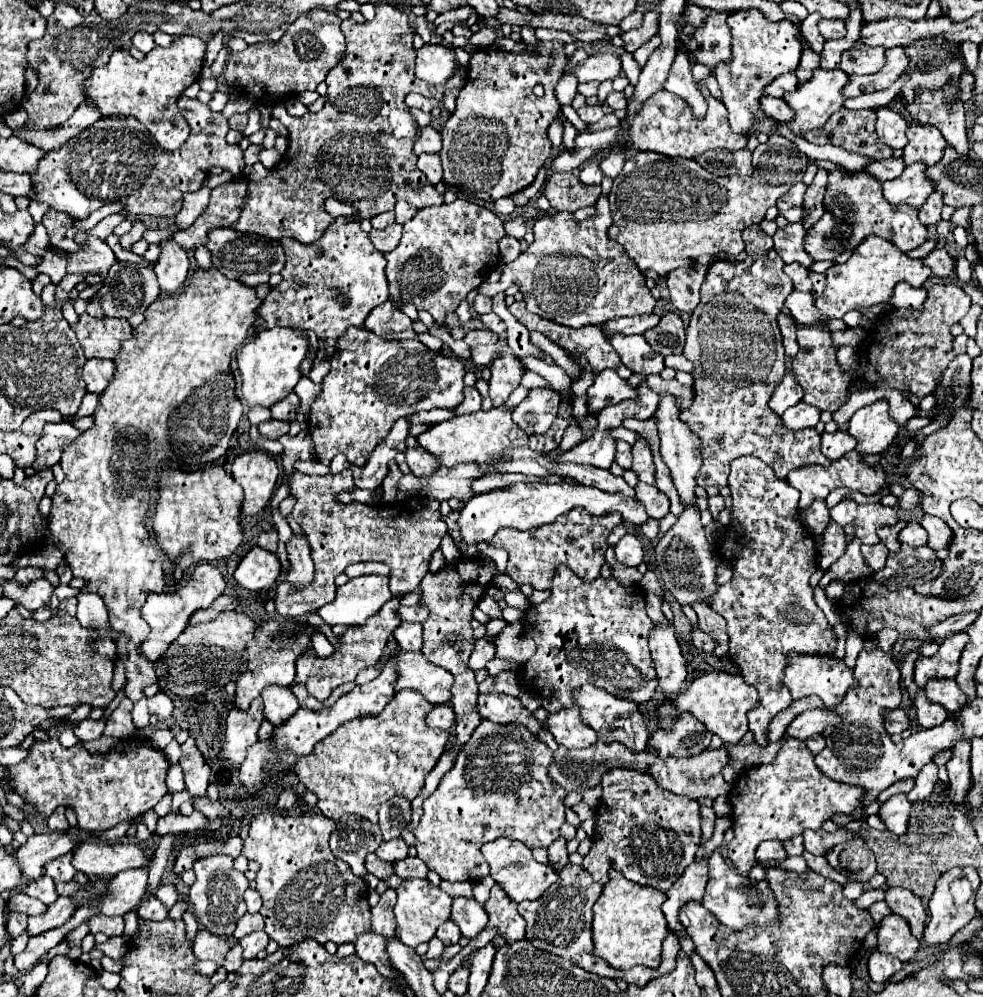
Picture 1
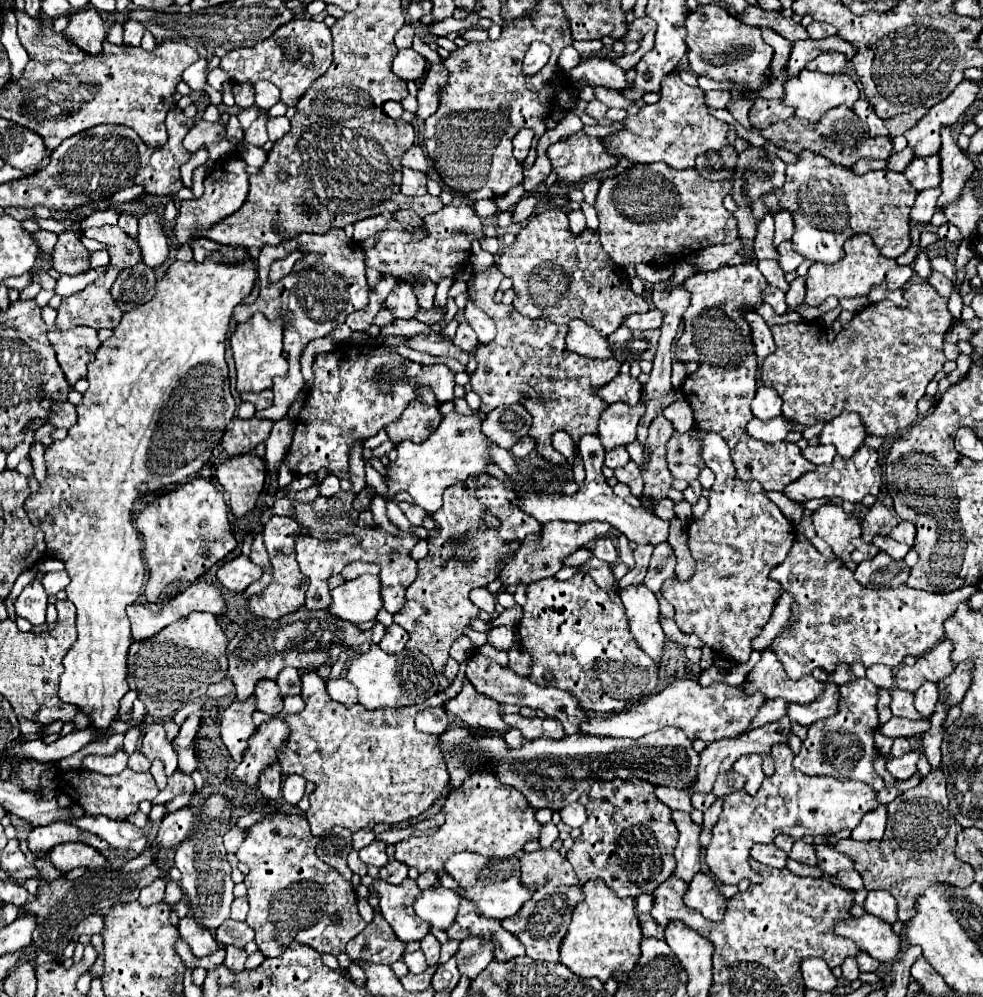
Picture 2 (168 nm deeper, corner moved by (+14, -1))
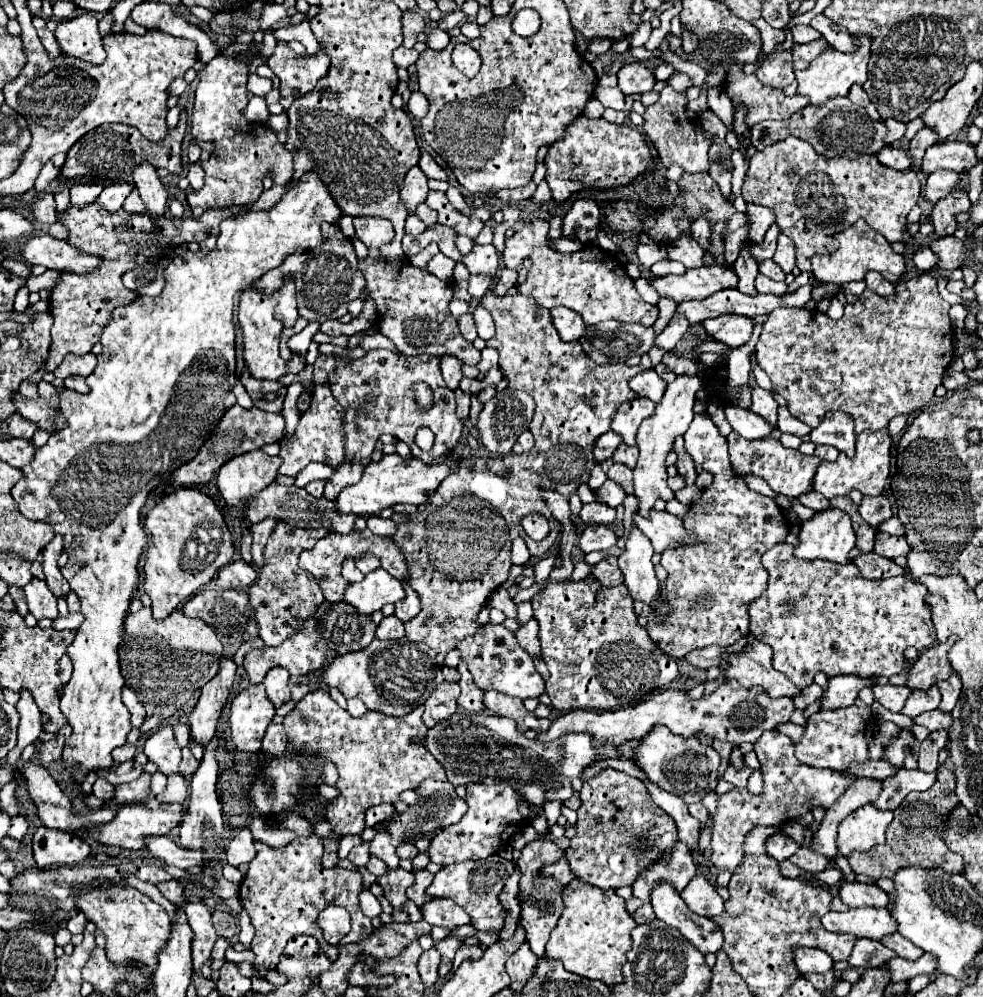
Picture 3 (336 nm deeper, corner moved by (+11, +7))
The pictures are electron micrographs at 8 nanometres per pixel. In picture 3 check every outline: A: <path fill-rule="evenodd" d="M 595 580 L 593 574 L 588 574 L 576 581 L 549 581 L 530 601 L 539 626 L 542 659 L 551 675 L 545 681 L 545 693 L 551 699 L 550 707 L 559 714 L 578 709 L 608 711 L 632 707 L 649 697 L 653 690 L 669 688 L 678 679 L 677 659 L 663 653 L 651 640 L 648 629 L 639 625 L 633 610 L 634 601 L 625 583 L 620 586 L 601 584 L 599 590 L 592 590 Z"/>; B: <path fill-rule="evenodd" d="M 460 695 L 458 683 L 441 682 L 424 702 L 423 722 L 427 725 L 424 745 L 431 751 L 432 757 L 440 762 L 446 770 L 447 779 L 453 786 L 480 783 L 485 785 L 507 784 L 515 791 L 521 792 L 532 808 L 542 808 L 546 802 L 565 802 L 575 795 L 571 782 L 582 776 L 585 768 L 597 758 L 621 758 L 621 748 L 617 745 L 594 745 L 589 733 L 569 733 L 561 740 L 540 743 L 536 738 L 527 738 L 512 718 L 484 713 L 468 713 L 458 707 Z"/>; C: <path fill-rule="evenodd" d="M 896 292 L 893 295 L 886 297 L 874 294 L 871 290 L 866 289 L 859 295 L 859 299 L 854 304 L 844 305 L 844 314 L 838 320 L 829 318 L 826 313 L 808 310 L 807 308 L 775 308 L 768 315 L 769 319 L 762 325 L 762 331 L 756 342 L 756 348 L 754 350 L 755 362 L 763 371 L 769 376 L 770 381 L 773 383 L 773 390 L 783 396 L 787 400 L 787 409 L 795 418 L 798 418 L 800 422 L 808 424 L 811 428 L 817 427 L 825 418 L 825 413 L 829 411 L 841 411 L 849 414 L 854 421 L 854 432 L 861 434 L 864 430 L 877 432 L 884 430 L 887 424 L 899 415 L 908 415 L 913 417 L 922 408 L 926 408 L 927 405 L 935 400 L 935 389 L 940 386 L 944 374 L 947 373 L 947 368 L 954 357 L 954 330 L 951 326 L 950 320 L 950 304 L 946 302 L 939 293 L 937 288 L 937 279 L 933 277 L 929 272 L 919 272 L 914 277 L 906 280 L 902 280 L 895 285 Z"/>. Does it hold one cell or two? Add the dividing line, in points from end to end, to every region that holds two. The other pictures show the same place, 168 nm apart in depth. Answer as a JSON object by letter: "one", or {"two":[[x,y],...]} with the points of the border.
{"A":"one","B":{"two":[[459,708],[446,719],[438,721],[428,729]]},"C":"one"}

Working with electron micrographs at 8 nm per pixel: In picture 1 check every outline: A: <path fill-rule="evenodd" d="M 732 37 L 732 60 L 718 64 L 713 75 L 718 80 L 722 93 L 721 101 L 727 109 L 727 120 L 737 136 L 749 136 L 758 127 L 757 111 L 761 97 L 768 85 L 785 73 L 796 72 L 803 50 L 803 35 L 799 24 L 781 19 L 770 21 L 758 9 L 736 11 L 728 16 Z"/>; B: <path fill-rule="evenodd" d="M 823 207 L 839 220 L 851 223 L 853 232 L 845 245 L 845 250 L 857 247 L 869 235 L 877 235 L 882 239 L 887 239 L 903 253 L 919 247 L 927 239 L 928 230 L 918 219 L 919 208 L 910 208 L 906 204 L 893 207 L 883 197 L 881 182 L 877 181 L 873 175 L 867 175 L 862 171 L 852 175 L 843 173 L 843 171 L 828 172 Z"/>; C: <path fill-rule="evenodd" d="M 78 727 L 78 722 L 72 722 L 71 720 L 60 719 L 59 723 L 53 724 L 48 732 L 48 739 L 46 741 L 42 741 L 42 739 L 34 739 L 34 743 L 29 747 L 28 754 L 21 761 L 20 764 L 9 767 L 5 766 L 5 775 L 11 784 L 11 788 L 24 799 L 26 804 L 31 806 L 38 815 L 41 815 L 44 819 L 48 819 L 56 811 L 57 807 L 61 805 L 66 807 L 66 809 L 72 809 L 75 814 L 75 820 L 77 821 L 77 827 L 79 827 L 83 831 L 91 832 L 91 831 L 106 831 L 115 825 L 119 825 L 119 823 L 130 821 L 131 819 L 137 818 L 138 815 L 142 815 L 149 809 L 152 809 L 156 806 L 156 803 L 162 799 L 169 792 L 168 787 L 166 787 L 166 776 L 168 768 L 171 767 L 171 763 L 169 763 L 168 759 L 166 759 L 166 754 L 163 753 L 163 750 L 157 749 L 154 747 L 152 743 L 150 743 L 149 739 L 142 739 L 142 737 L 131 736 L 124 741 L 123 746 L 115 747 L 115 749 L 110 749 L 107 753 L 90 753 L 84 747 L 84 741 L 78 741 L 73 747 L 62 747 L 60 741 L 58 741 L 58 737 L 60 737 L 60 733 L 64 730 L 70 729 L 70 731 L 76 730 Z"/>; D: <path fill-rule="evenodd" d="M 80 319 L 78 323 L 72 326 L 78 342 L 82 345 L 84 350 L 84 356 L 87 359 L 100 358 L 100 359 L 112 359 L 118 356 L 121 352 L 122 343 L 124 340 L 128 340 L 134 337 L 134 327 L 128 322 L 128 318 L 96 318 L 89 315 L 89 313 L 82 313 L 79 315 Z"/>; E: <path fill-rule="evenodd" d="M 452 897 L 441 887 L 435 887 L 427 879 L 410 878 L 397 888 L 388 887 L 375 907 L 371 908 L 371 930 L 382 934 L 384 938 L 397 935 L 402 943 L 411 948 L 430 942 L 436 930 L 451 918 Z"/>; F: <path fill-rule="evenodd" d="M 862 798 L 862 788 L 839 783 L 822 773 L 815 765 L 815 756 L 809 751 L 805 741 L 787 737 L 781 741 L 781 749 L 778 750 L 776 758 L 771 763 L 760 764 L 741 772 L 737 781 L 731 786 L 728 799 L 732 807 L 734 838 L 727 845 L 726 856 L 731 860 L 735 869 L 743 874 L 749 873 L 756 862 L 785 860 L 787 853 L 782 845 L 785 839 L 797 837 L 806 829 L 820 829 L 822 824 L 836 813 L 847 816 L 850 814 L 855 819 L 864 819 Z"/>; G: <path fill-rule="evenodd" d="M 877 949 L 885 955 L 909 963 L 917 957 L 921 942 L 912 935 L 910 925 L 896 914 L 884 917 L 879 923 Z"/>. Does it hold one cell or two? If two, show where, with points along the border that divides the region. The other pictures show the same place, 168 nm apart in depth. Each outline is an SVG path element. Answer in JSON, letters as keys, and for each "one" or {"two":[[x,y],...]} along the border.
{"A":"one","B":"one","C":"one","D":"one","E":{"two":[[395,889],[396,900],[393,906],[393,915],[396,923],[395,934]]},"F":{"two":[[781,842],[776,839],[762,840],[754,852],[756,861]]},"G":"one"}

